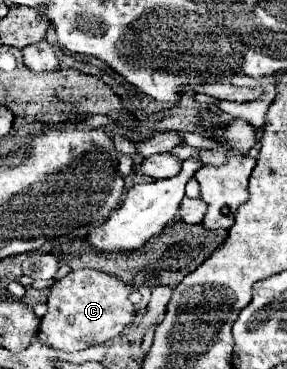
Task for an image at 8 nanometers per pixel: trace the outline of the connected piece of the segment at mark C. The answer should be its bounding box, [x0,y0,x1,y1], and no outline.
[40,270,134,352]

